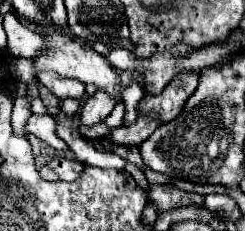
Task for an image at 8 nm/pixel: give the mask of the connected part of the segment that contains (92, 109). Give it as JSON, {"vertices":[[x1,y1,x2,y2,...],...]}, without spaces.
{"vertices":[[97,91,93,97,89,97,85,101,85,105,81,107,81,115,79,115,79,121,81,125,85,127,93,127,101,121,105,121,105,117,113,111,113,101,109,101,109,97,105,97,105,93]]}

